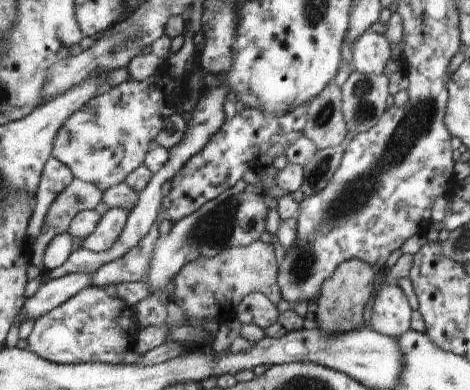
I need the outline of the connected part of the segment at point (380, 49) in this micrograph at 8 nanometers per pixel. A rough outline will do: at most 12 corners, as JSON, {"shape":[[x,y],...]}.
{"shape":[[364,33],[351,47],[353,68],[379,75],[390,58],[380,33]]}

